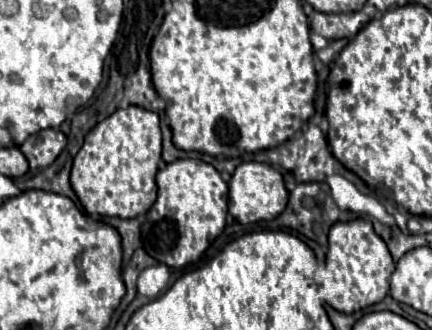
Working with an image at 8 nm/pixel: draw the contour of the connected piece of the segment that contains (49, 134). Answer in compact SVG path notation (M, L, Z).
M44 129L36 135L30 135L22 145L30 167L48 167L66 147L66 135L58 129Z

